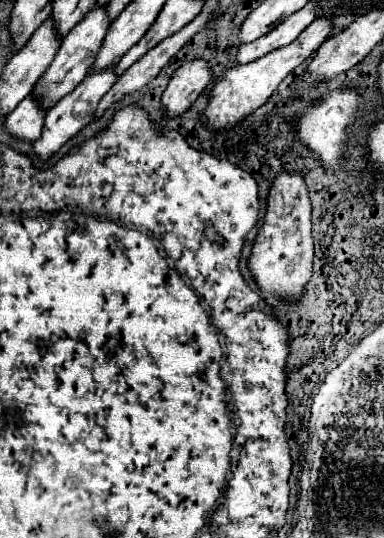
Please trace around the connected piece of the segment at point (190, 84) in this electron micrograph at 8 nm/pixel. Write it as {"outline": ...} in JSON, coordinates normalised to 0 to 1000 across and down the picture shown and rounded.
{"outline":[[[516,108],[474,119],[443,145],[438,164],[422,175],[422,193],[432,197],[443,216],[484,208],[500,190],[531,171],[542,152],[552,149],[547,115]]]}

